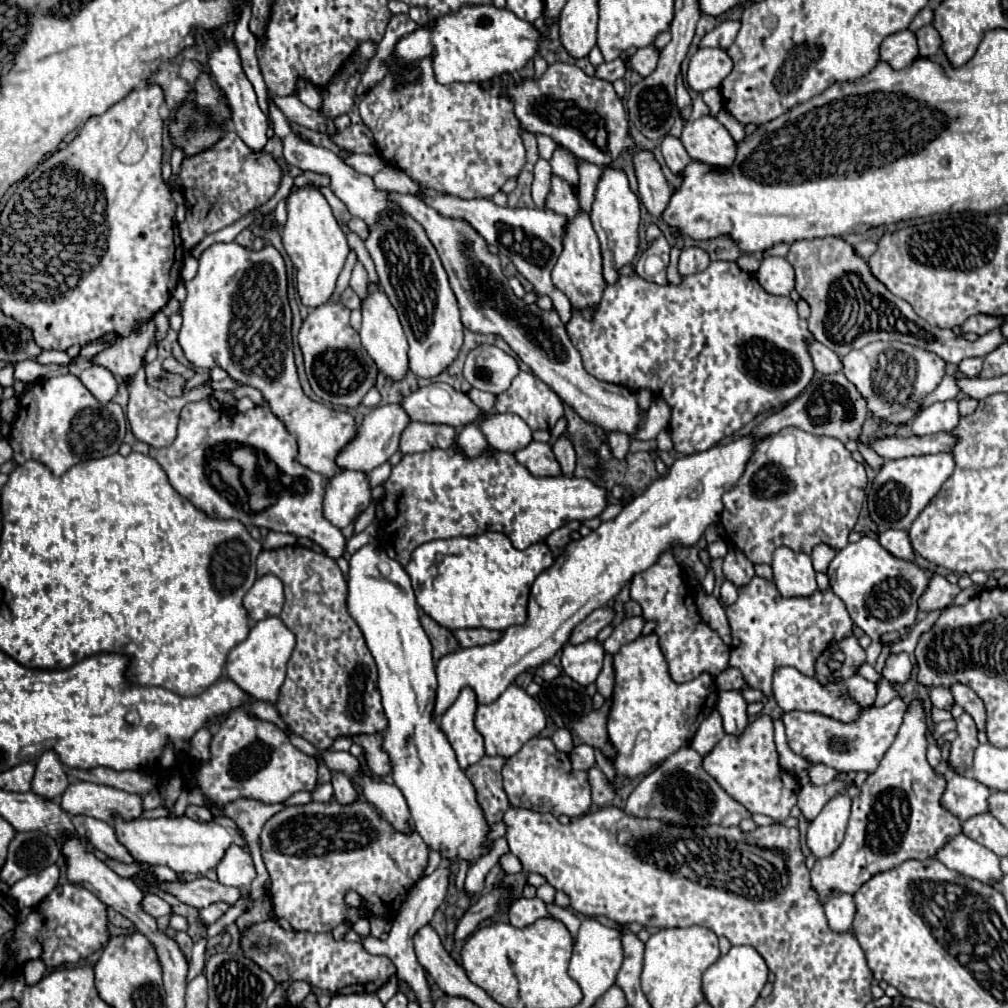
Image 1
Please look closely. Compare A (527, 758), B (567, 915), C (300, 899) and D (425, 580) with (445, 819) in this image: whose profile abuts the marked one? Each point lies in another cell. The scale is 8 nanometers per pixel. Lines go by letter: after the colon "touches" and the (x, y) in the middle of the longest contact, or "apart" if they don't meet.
A: apart
B: apart
C: touches (421, 838)
D: touches (412, 588)

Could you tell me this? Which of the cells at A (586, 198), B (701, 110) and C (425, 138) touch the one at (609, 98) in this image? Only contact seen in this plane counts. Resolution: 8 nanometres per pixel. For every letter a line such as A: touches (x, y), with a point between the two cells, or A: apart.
A: touches (591, 162)
B: apart
C: touches (513, 109)

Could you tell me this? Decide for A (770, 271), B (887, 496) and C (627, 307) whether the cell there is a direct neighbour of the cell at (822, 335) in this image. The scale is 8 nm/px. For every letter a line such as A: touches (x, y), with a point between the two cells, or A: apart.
A: touches (793, 271)
B: apart
C: touches (809, 330)

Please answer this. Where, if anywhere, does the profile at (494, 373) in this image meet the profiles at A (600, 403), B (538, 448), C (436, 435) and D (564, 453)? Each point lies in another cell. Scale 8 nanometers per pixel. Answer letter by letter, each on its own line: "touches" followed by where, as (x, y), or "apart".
A: touches (515, 357)
B: apart
C: apart
D: apart

